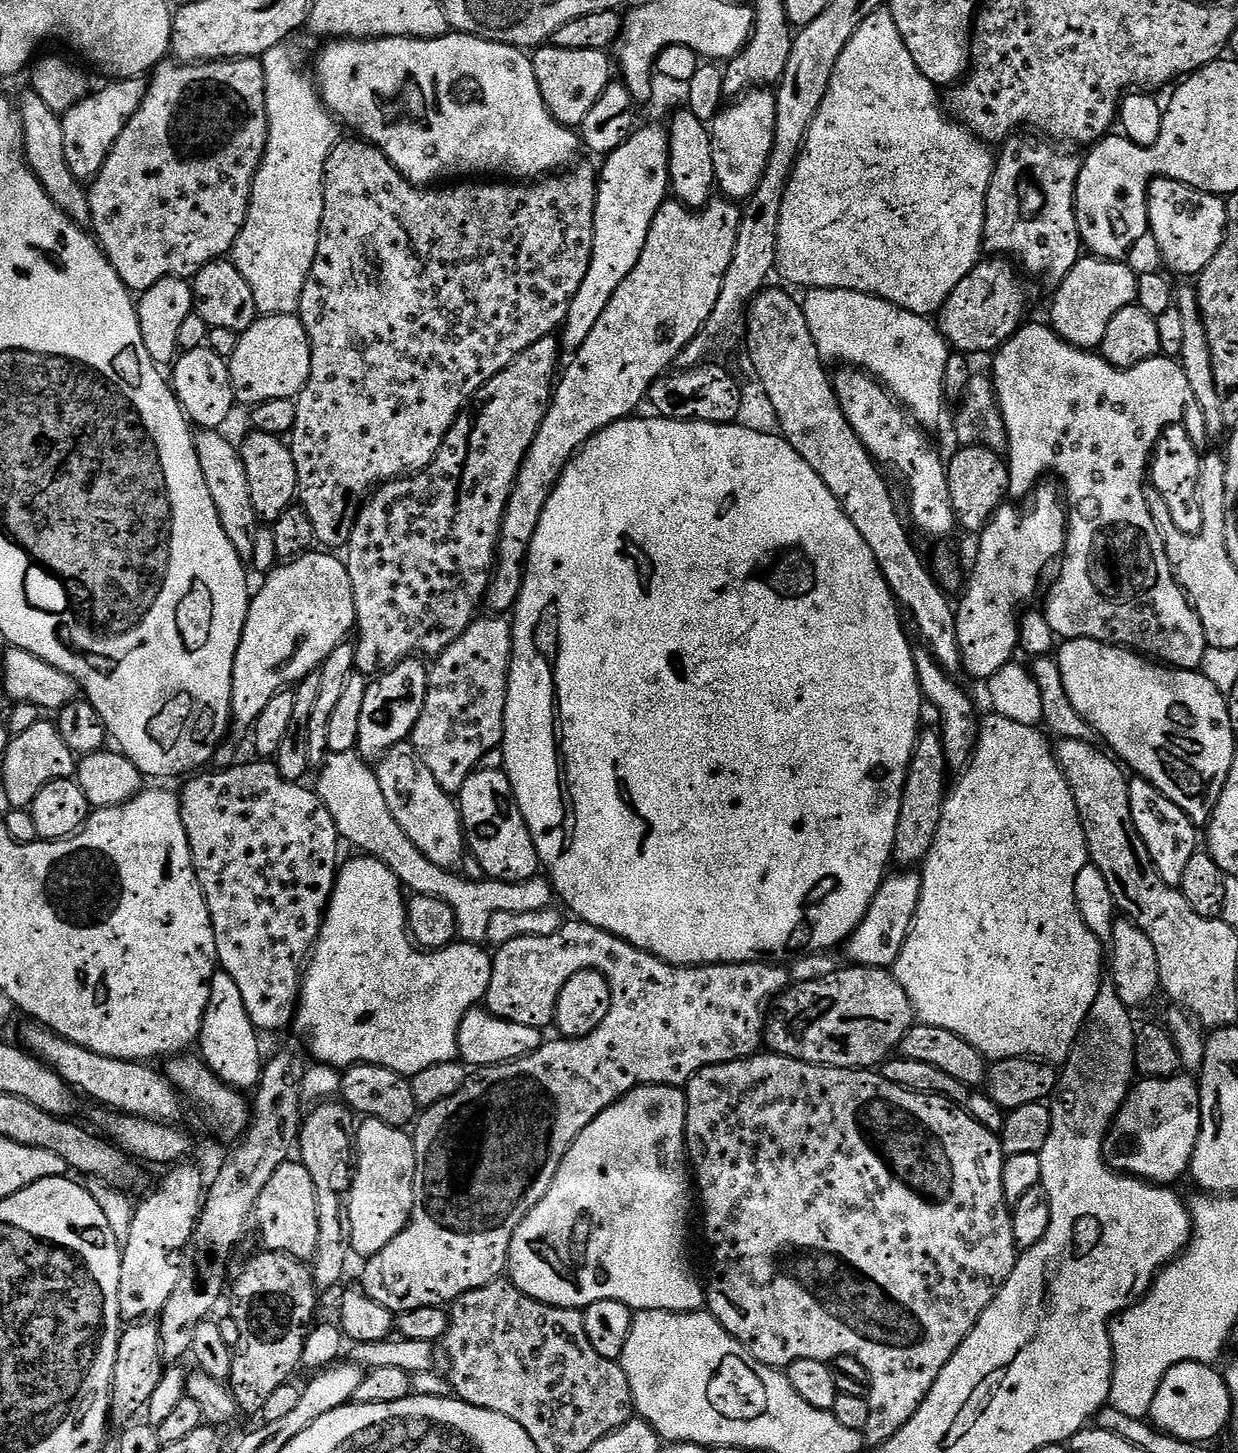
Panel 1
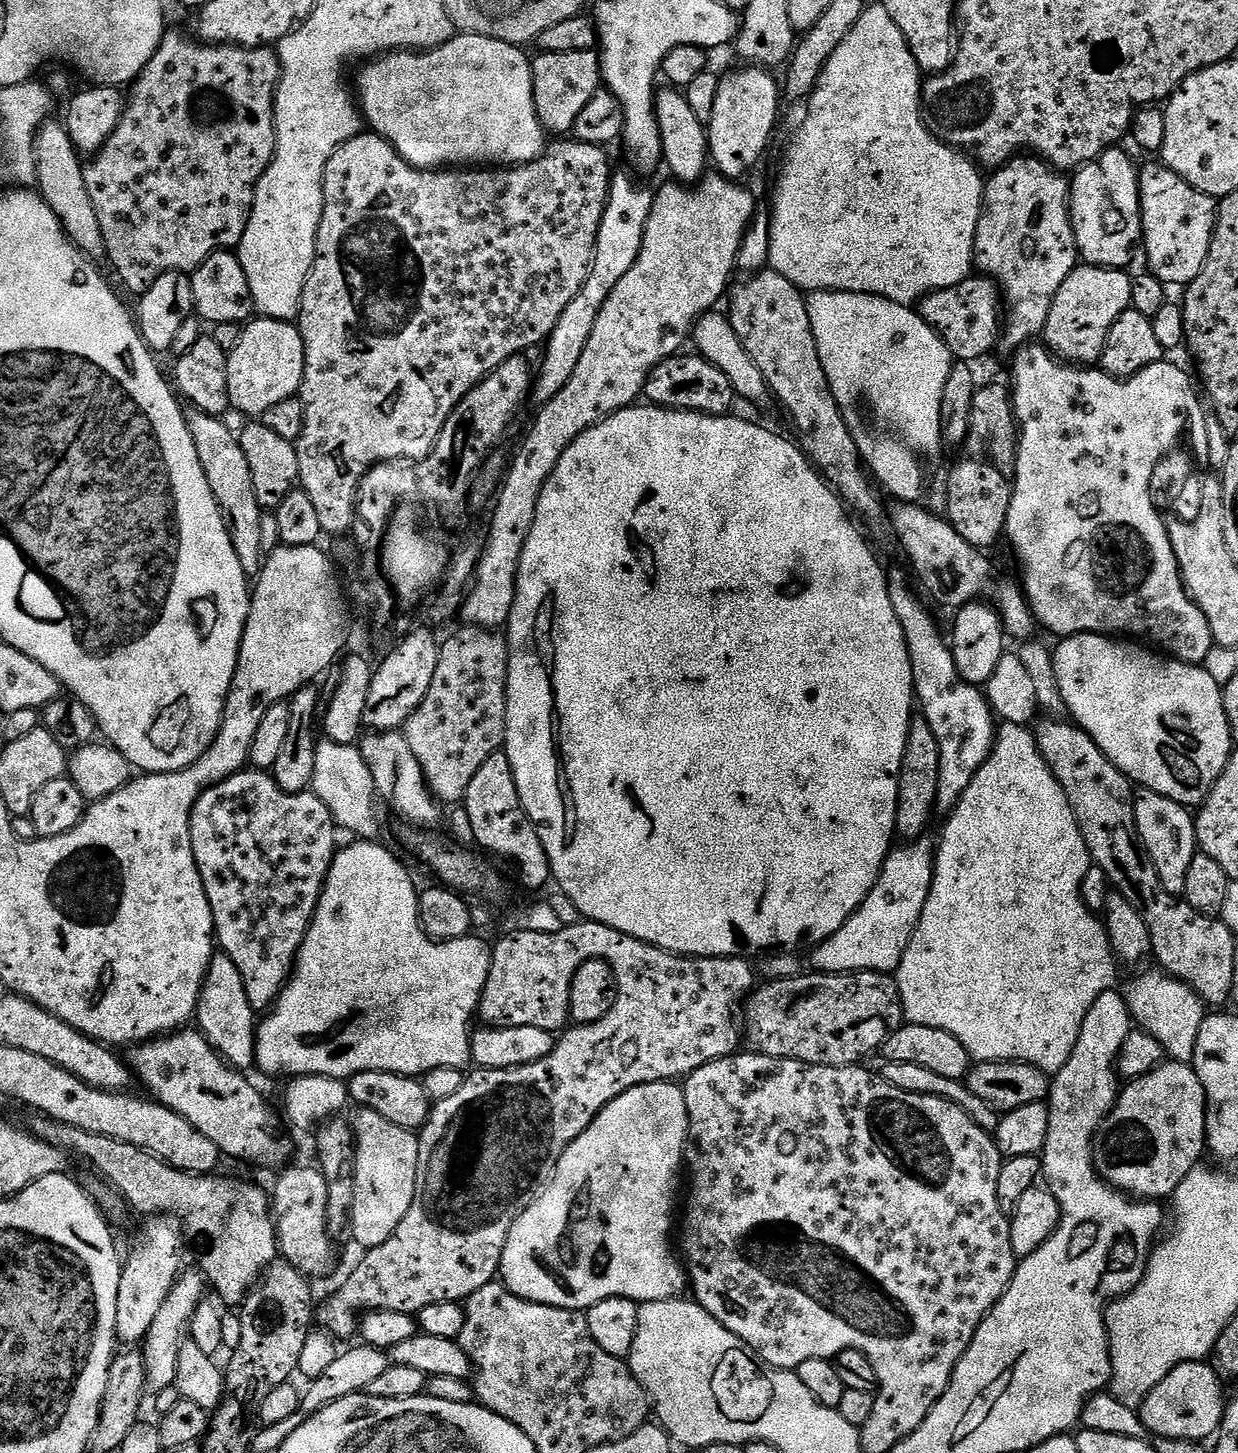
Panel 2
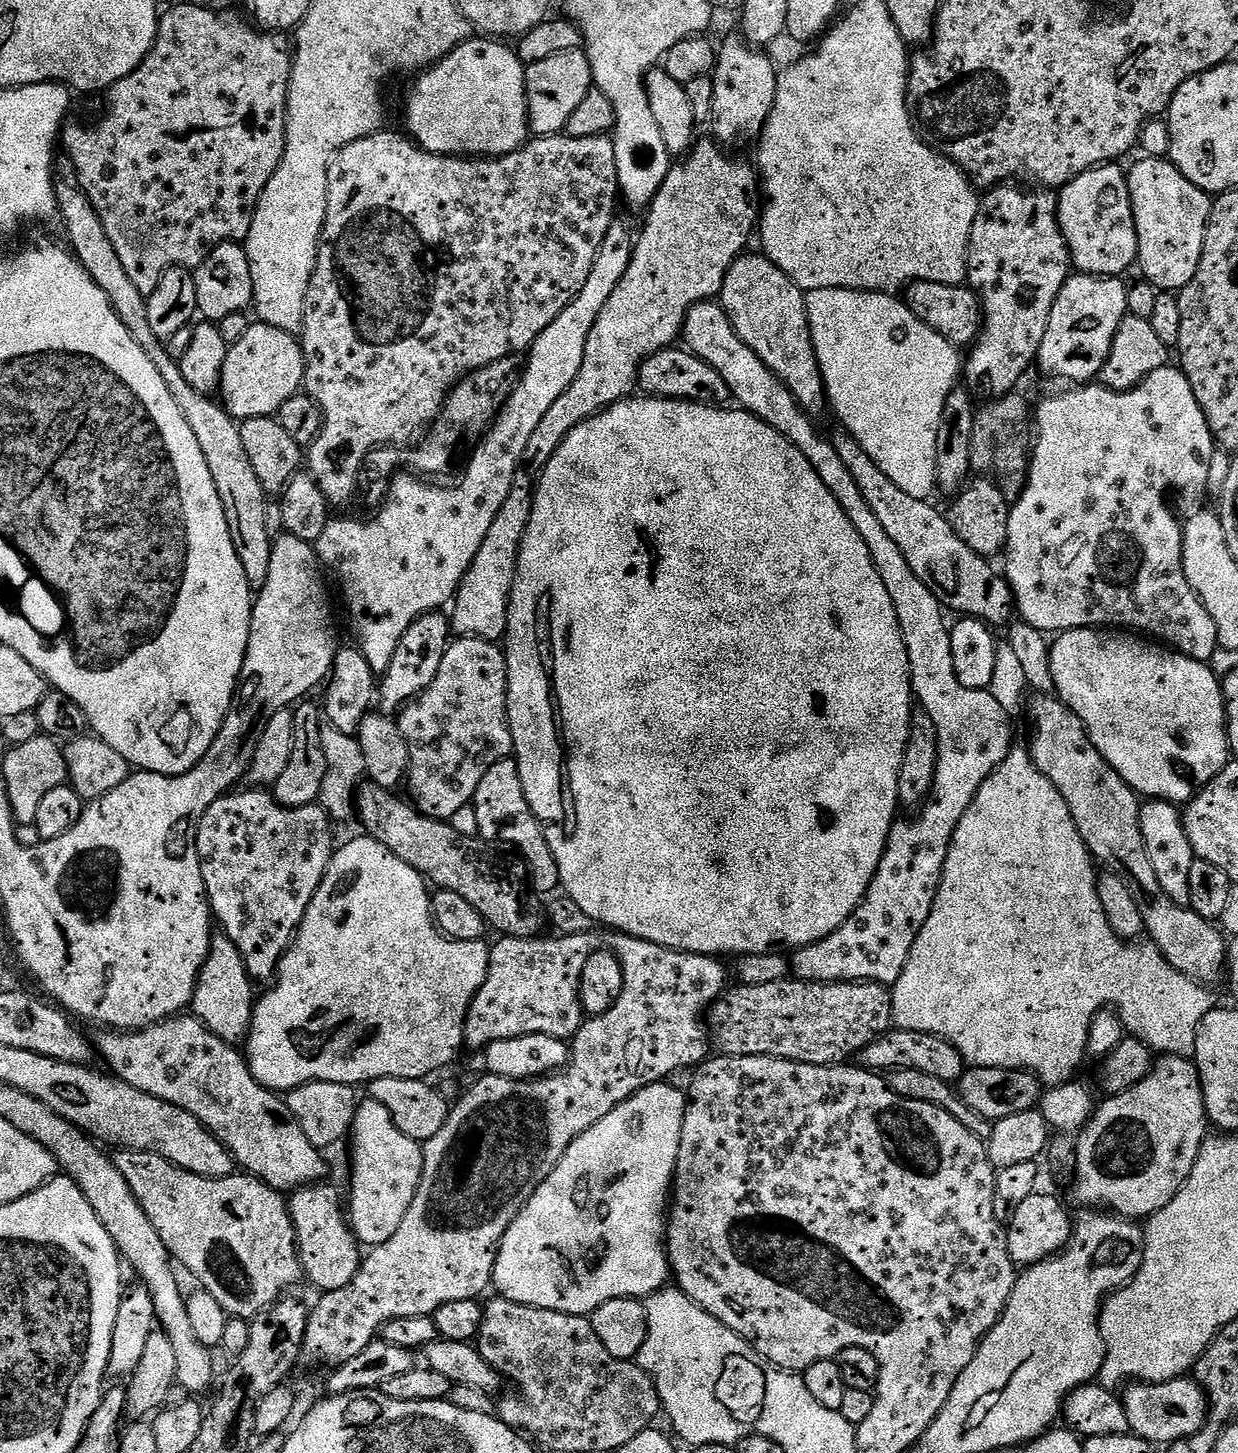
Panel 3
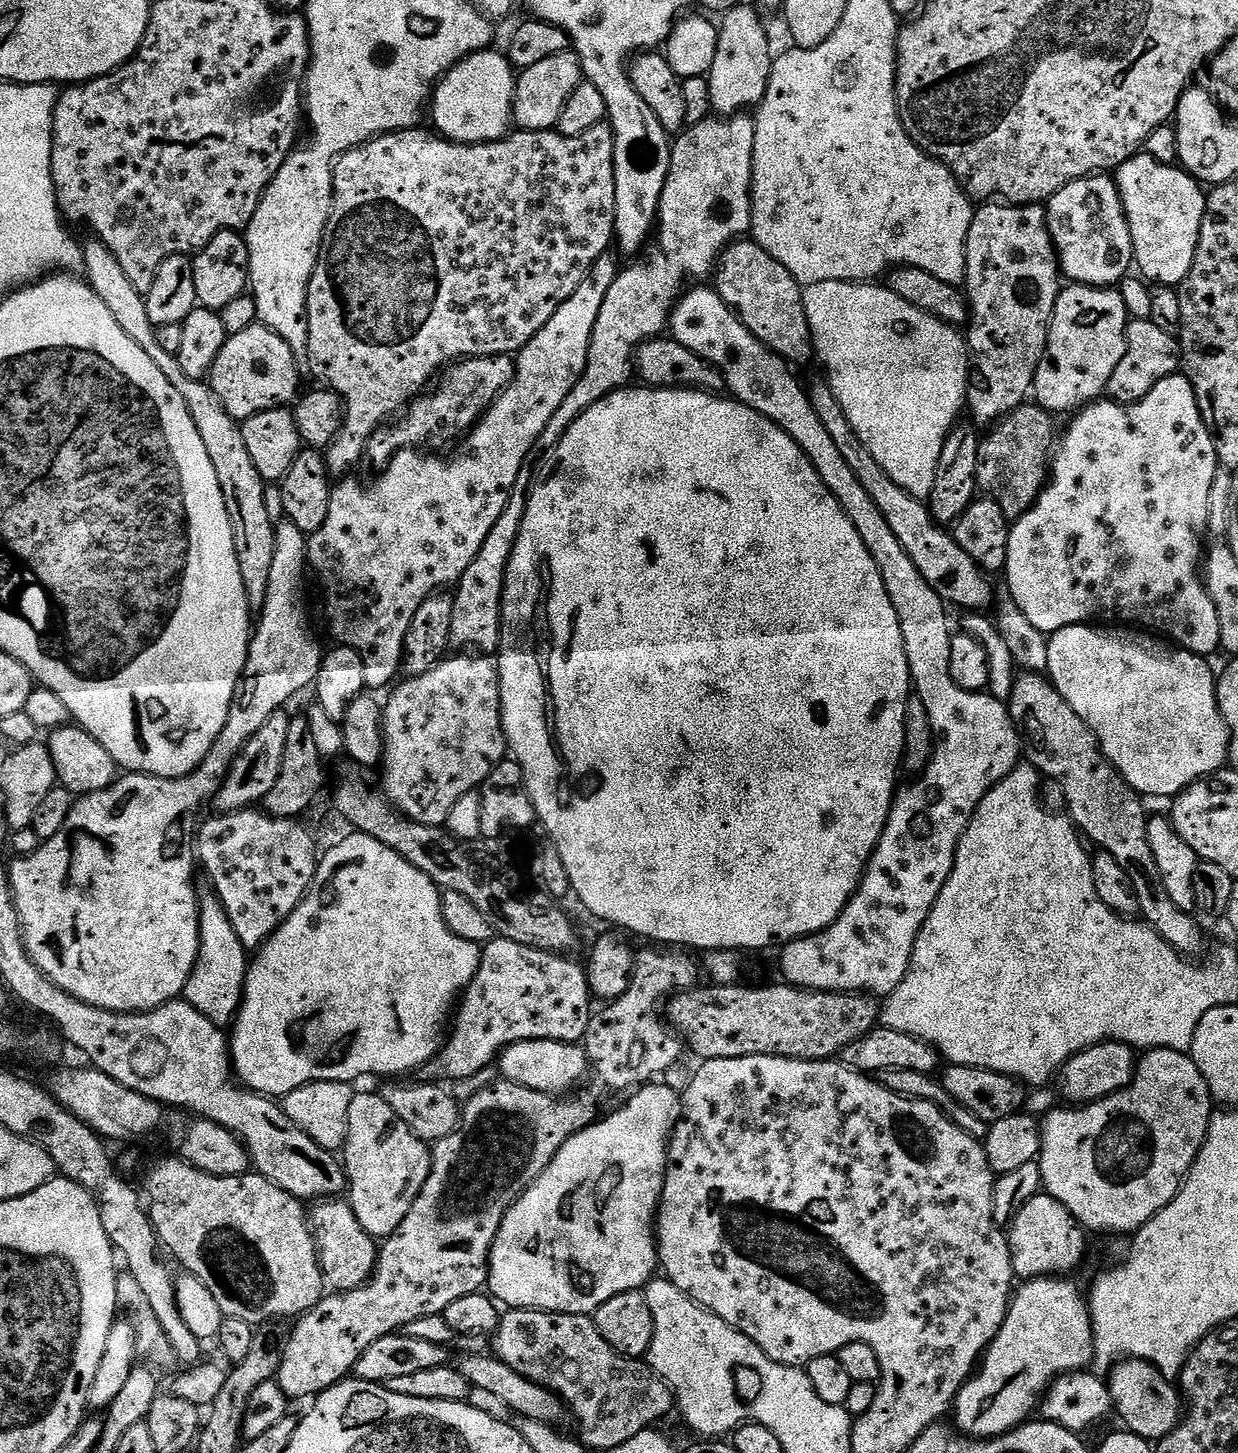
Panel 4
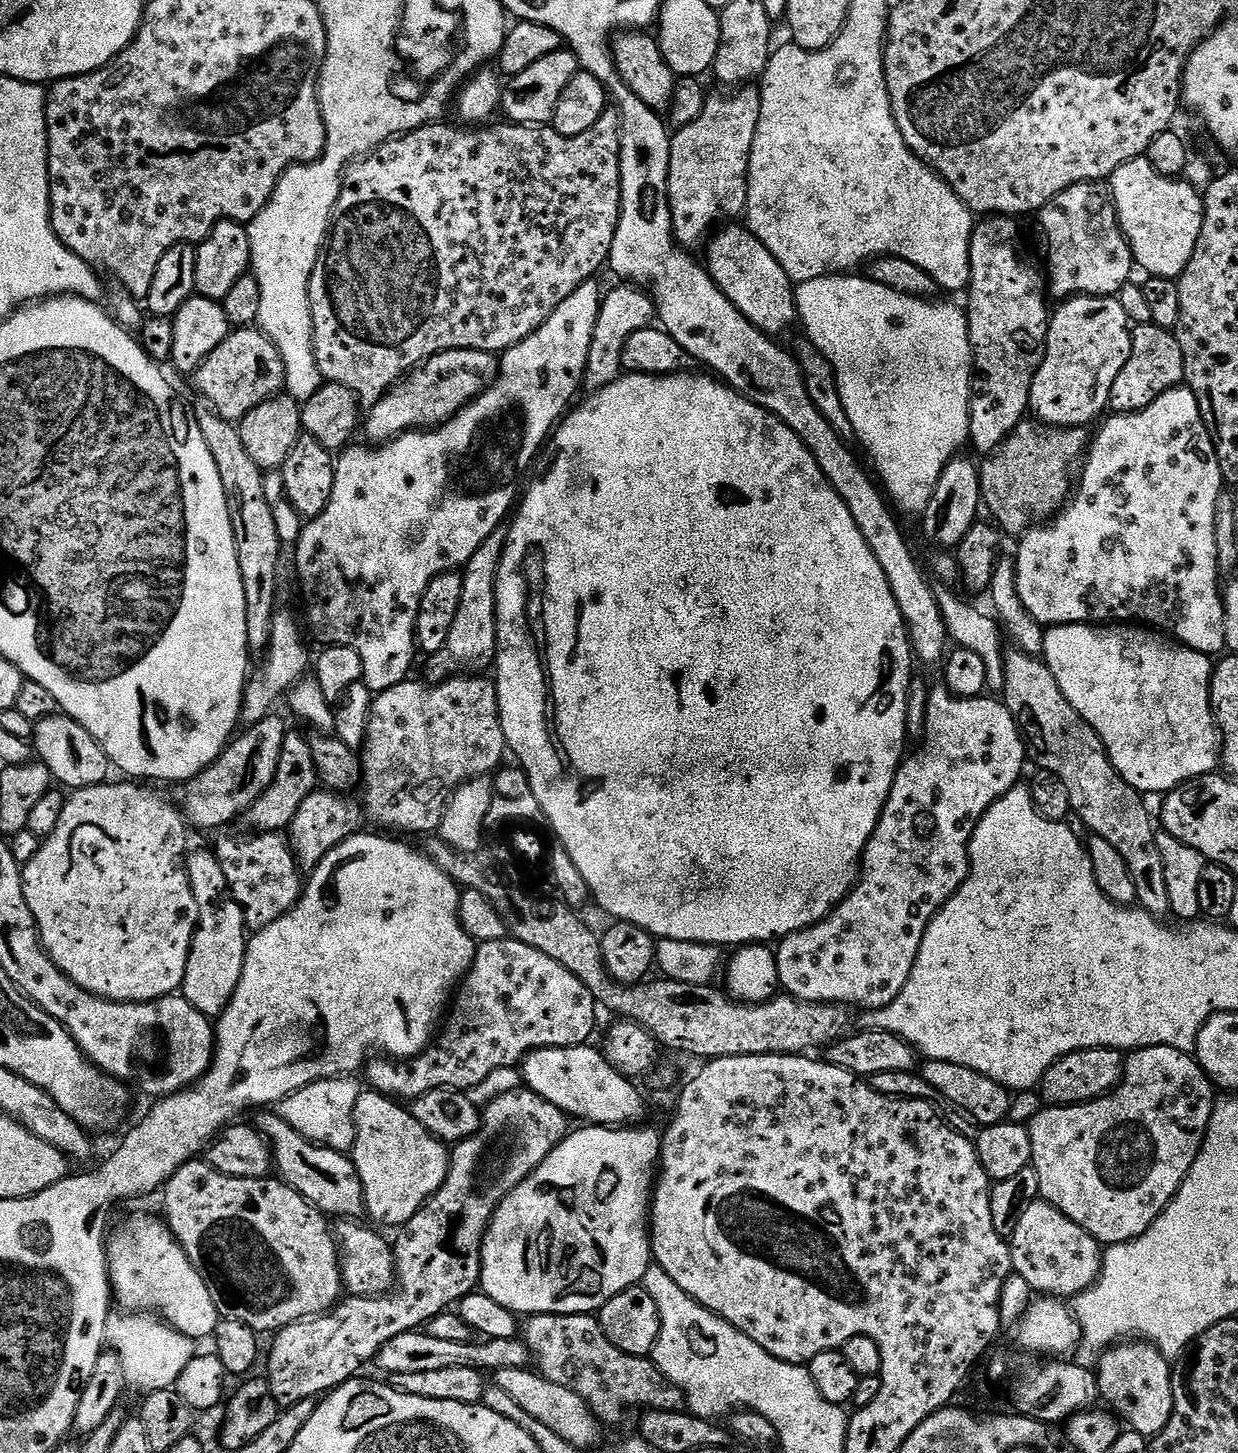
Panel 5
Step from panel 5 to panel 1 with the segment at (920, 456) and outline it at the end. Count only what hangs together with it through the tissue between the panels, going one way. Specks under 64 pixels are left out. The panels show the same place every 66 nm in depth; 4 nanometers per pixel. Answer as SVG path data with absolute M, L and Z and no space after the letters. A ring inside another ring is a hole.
M813 288L805 296L808 297L803 297L802 307L806 314L806 326L810 326L814 346L818 346L821 358L825 362L837 360L840 366L851 366L867 372L888 389L897 404L915 423L932 430L946 405L944 375L950 355L950 345L940 335L939 327L929 317L910 314L882 298L854 290Z

